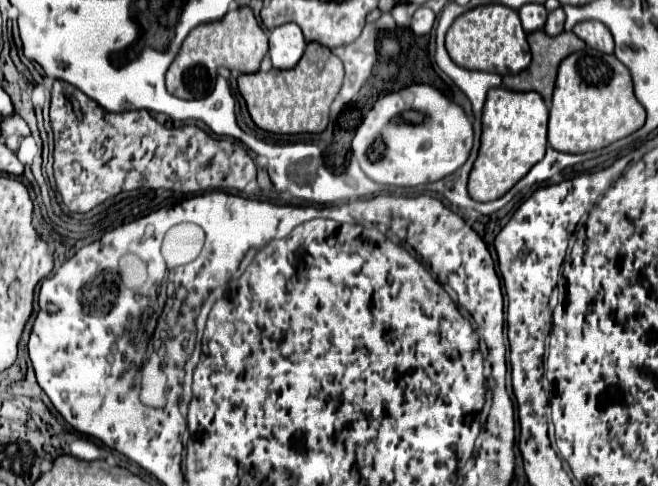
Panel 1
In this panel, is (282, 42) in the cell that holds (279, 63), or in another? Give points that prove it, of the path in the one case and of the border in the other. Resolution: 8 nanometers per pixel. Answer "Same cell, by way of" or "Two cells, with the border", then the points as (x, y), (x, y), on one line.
Same cell, by way of (278, 53)

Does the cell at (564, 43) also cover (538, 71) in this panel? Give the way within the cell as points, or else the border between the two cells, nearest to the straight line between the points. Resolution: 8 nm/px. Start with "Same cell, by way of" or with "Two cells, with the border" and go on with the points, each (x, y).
Same cell, by way of (547, 56)

